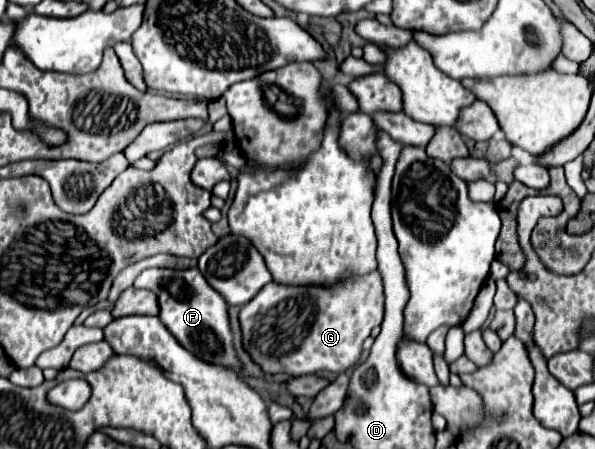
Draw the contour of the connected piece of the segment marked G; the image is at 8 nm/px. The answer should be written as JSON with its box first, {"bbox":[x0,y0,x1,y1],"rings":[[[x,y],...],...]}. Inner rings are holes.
{"bbox":[239,271,383,377],"rings":[[[379,271],[365,277],[353,277],[333,287],[287,287],[279,283],[267,283],[249,303],[239,311],[241,339],[245,351],[251,355],[265,373],[287,373],[293,377],[309,375],[317,371],[343,373],[357,365],[361,355],[361,343],[371,335],[371,329],[383,321],[383,283]]]}

